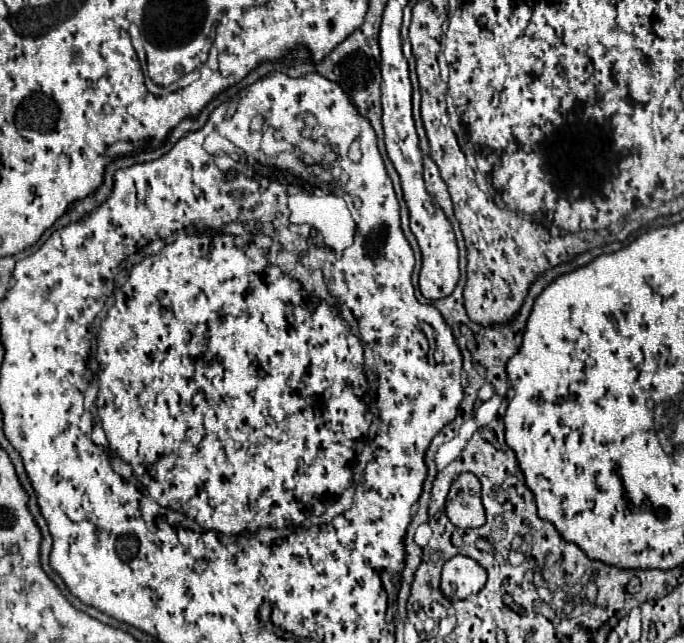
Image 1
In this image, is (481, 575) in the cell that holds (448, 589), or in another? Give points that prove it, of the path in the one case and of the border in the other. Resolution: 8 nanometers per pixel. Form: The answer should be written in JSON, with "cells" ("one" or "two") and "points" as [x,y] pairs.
{"cells":"one","points":[[444,579],[452,577]]}

